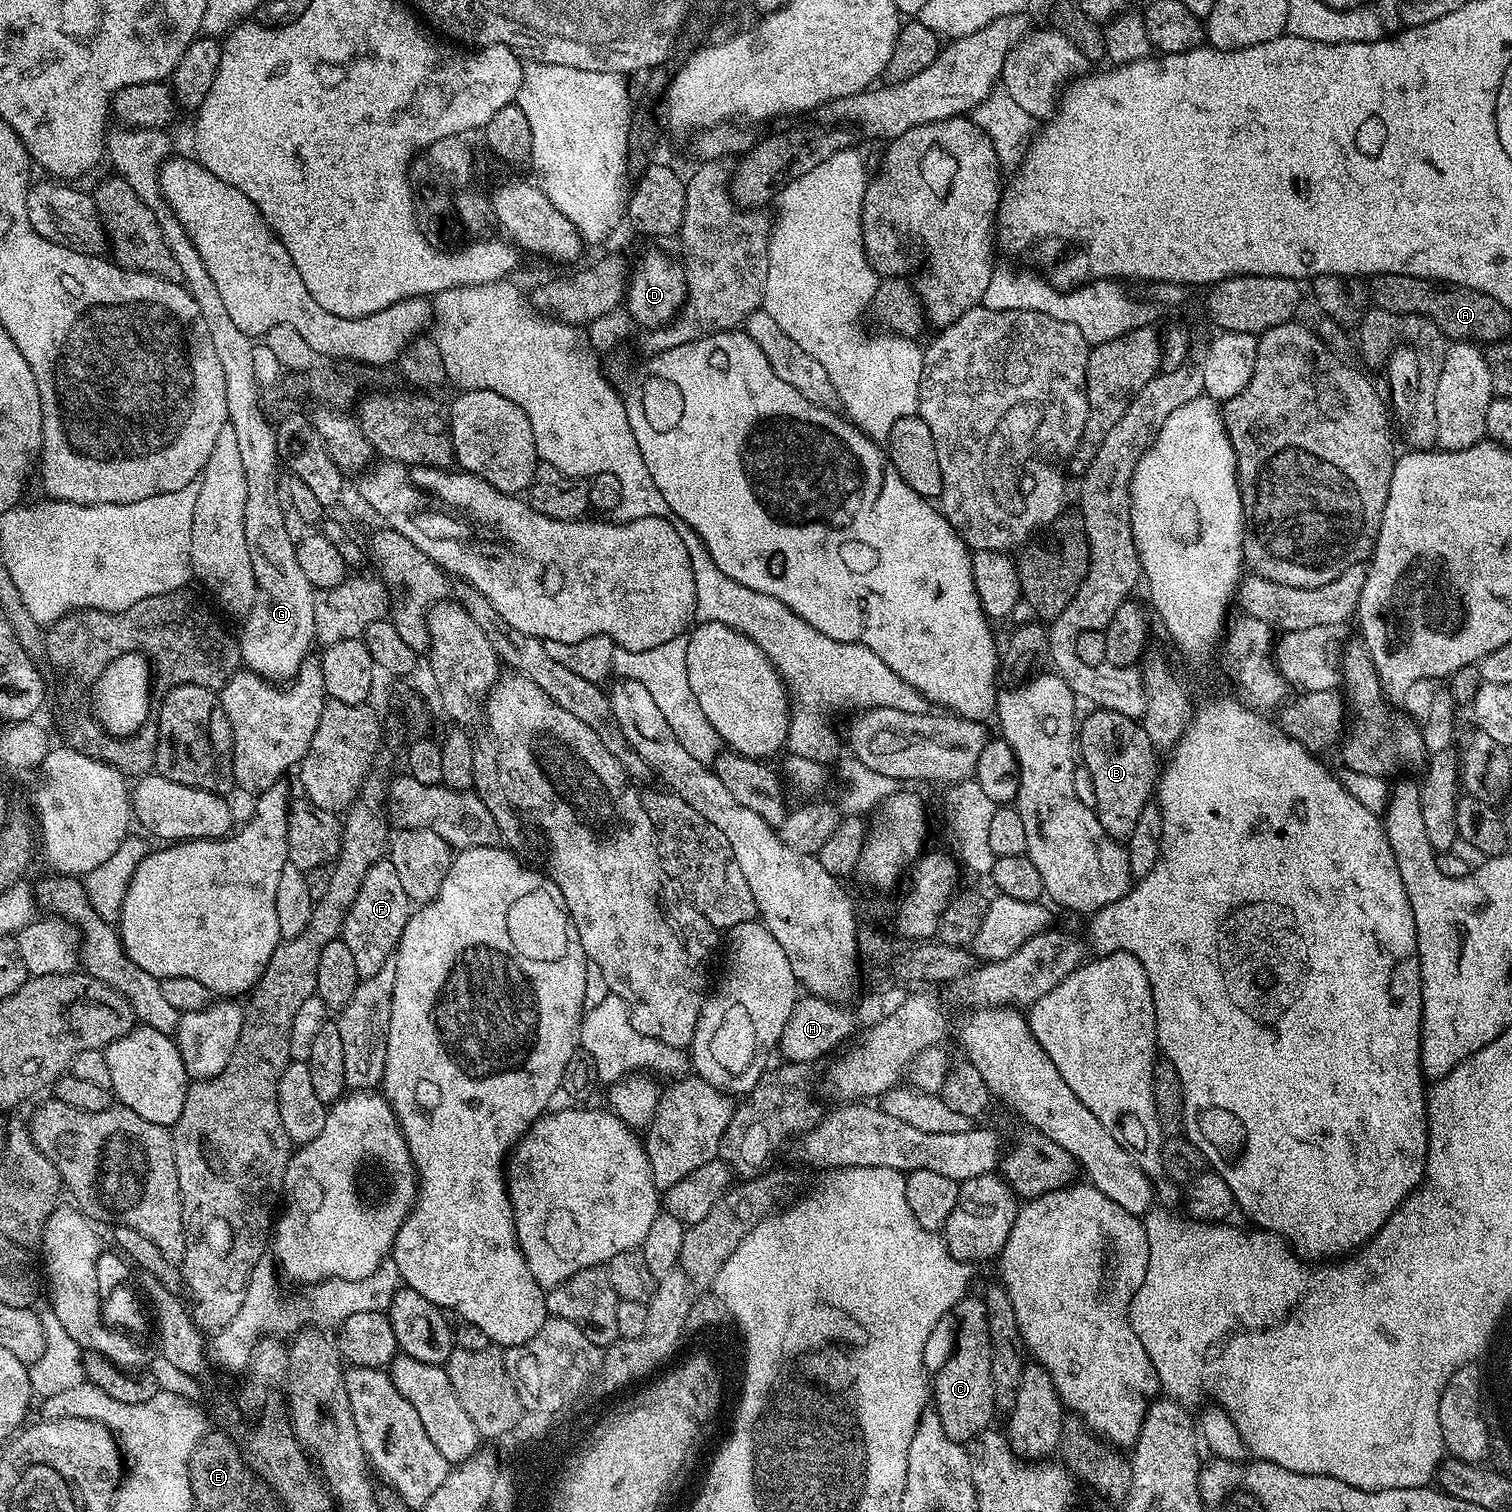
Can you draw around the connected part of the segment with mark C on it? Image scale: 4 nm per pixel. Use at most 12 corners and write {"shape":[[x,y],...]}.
{"shape":[[979,1295],[954,1309],[956,1345],[934,1376],[951,1440],[989,1431],[998,1412],[990,1322]]}

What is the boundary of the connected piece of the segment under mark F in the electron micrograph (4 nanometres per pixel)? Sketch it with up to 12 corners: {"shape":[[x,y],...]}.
{"shape":[[376,861],[342,925],[361,978],[389,967],[410,901]]}

